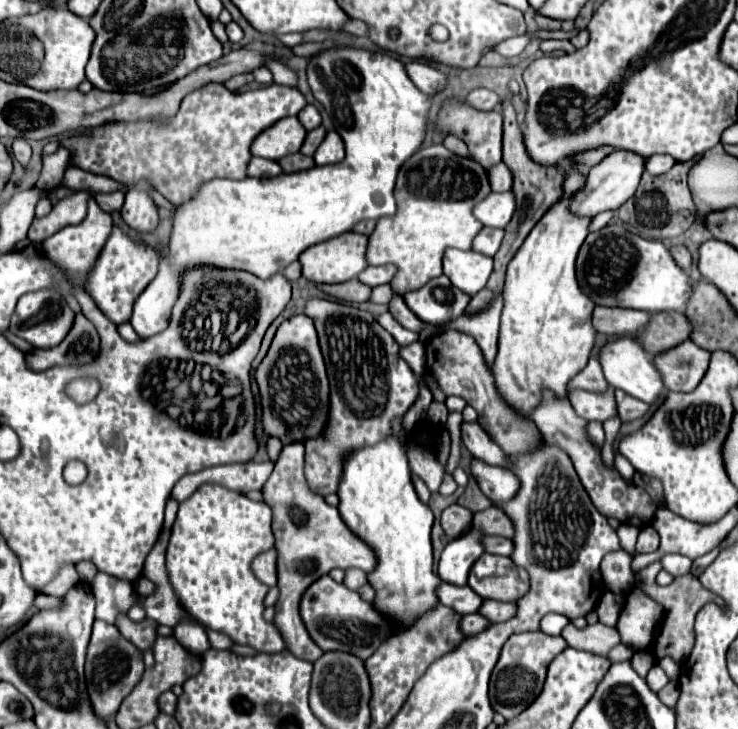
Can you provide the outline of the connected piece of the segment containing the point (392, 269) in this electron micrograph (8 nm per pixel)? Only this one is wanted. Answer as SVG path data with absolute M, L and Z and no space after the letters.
M386 264L386 266L368 266L366 272L362 272L358 278L360 282L366 282L368 286L380 286L380 284L388 284L394 274L396 274L396 266L394 264Z

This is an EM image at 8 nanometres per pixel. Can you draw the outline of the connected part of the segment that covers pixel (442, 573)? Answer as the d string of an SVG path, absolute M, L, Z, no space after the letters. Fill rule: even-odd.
M472 528L460 538L448 542L438 564L440 580L464 586L472 564L486 552L482 538L484 538L484 532L480 528Z

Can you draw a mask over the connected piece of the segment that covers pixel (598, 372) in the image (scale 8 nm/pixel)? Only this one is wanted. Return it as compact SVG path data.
M592 354L590 360L588 360L588 366L570 380L568 392L576 390L576 388L600 392L600 390L606 390L606 386L608 386L608 382L604 380L604 374L602 374L602 368L600 368L600 362L598 362L598 354Z

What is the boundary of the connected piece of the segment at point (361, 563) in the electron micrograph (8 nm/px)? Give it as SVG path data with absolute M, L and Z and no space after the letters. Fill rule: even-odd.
M294 442L290 446L284 446L272 476L262 488L262 494L264 494L264 502L272 508L272 532L276 536L276 548L278 548L280 598L276 602L274 624L278 626L278 630L282 630L282 634L286 634L286 640L290 642L288 650L292 654L298 654L298 658L316 662L324 652L310 638L300 618L302 594L308 590L312 582L316 582L320 576L328 574L334 568L342 568L342 570L360 568L366 574L372 572L378 564L378 556L364 540L360 540L344 524L338 508L326 504L322 496L306 488L302 470L304 470L304 444Z

